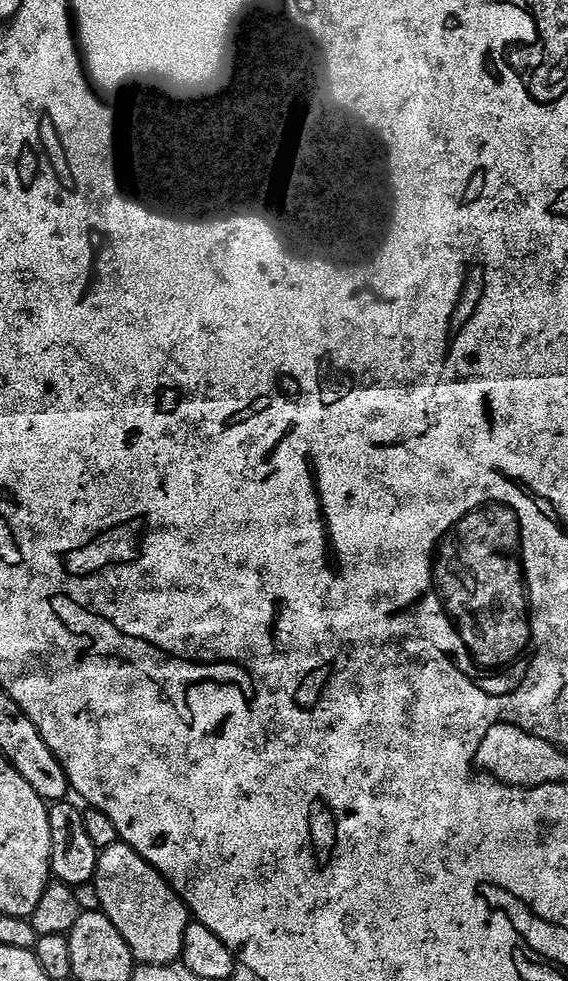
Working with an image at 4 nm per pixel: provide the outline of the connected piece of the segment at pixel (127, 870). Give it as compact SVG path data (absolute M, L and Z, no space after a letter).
M119 843L103 849L96 857L95 886L100 911L114 922L118 934L126 938L137 965L174 964L182 957L186 930L190 923L188 907L164 879L129 844Z

